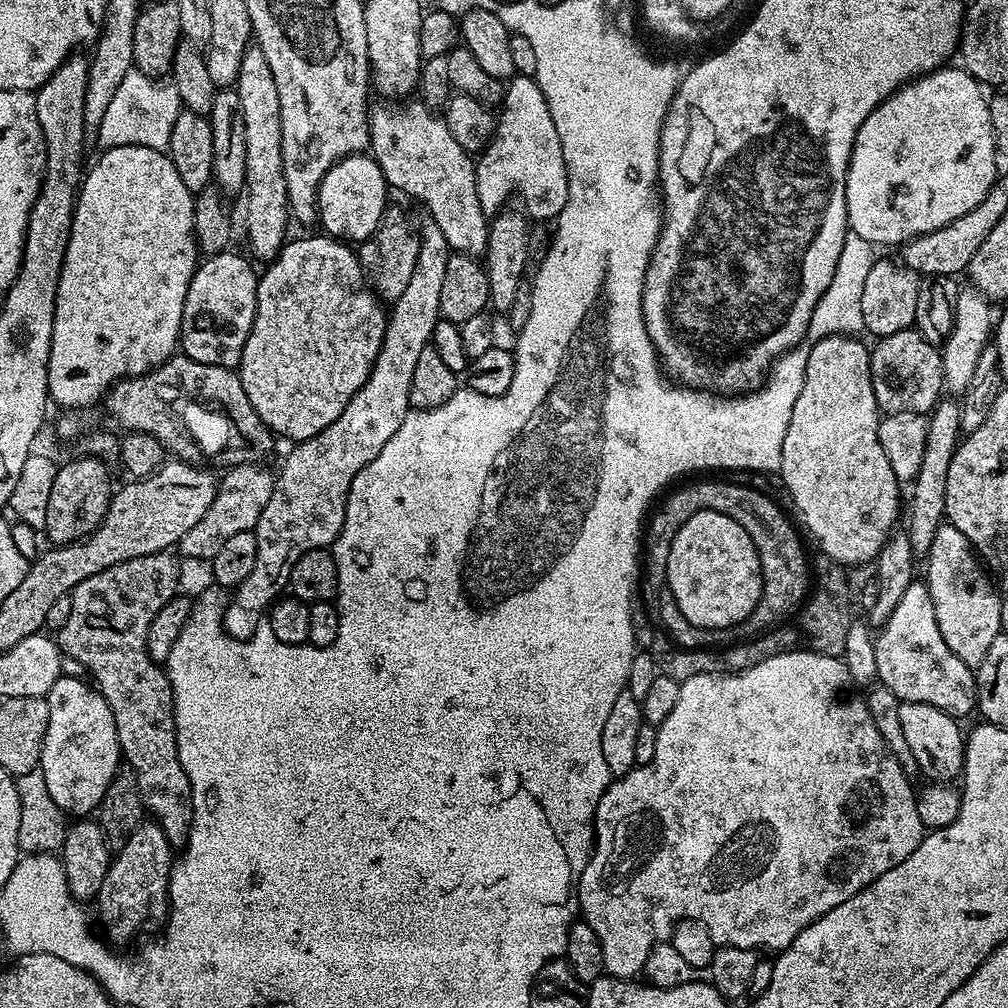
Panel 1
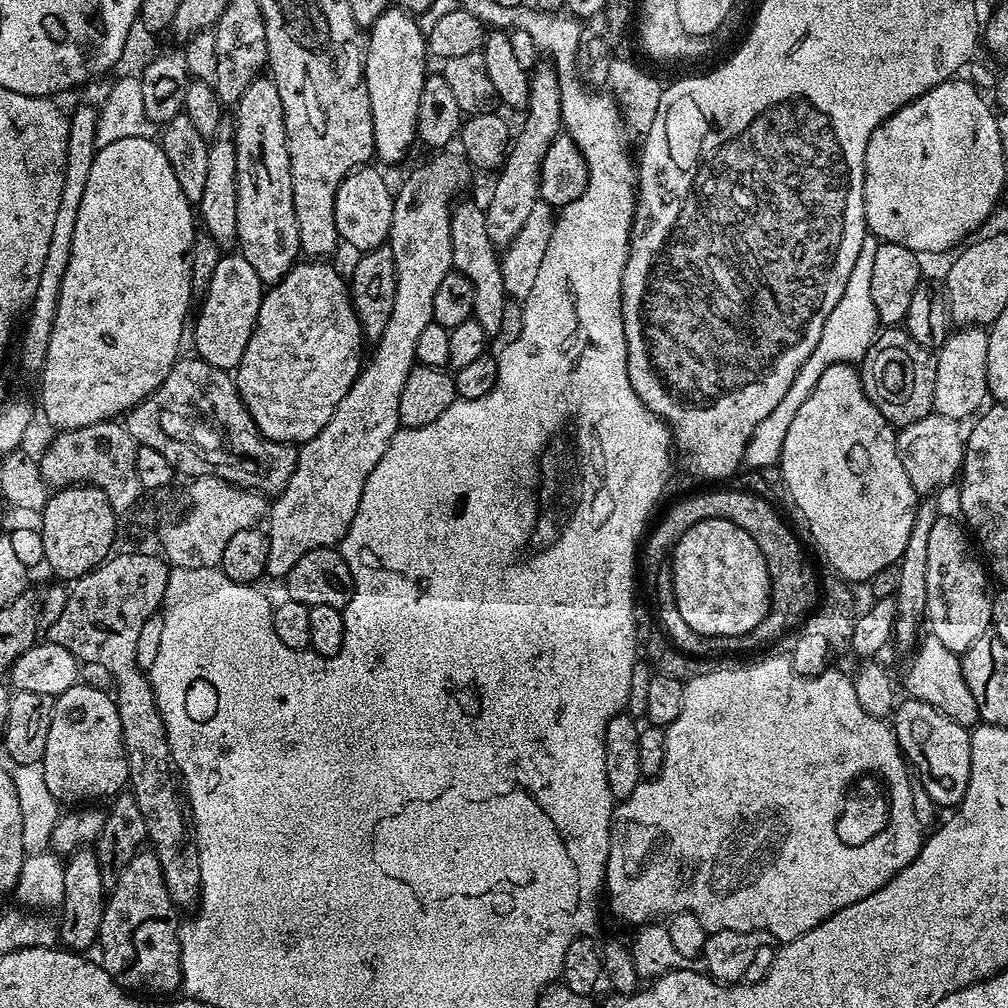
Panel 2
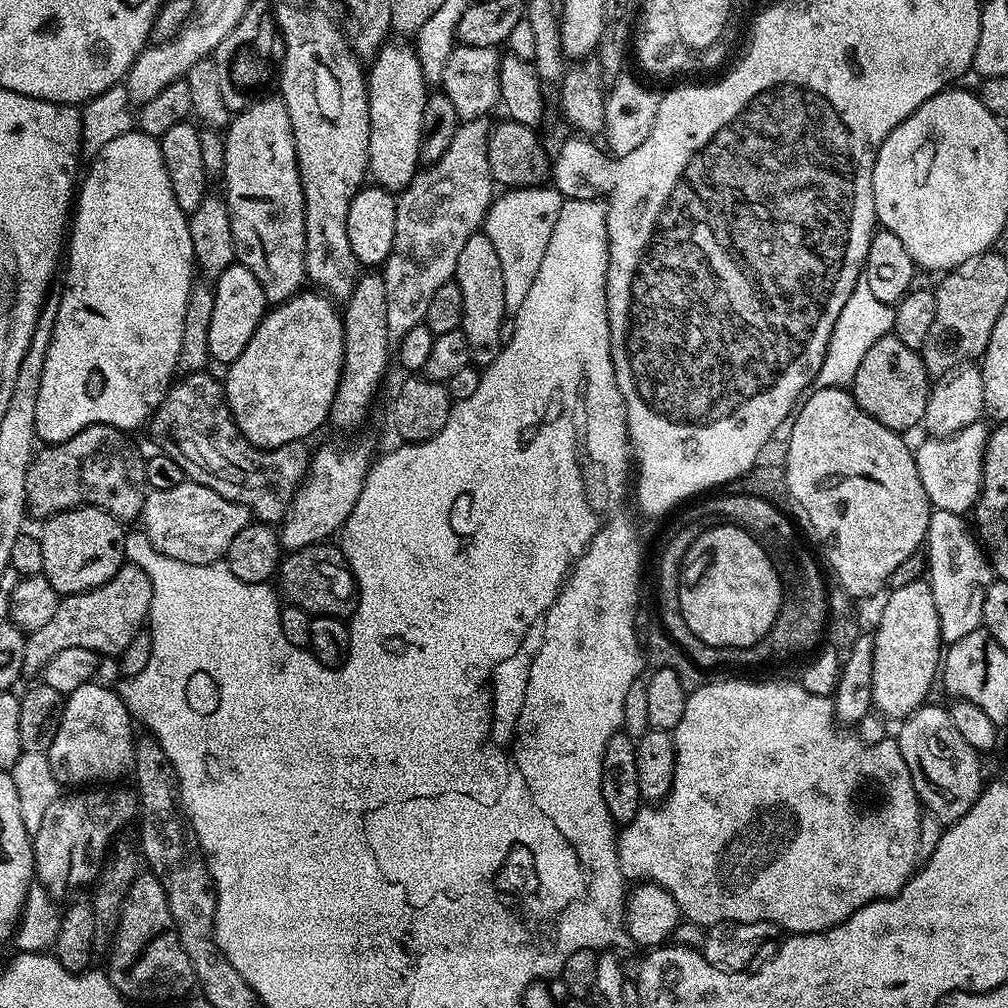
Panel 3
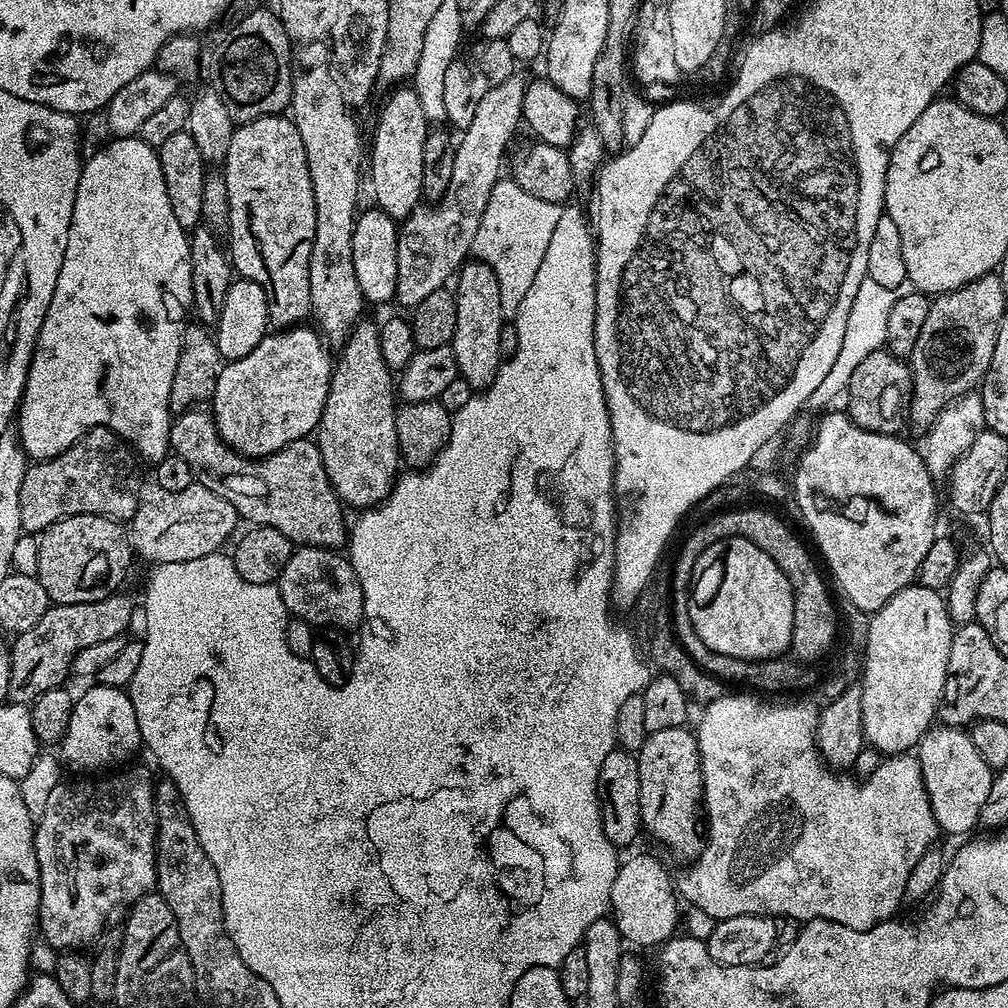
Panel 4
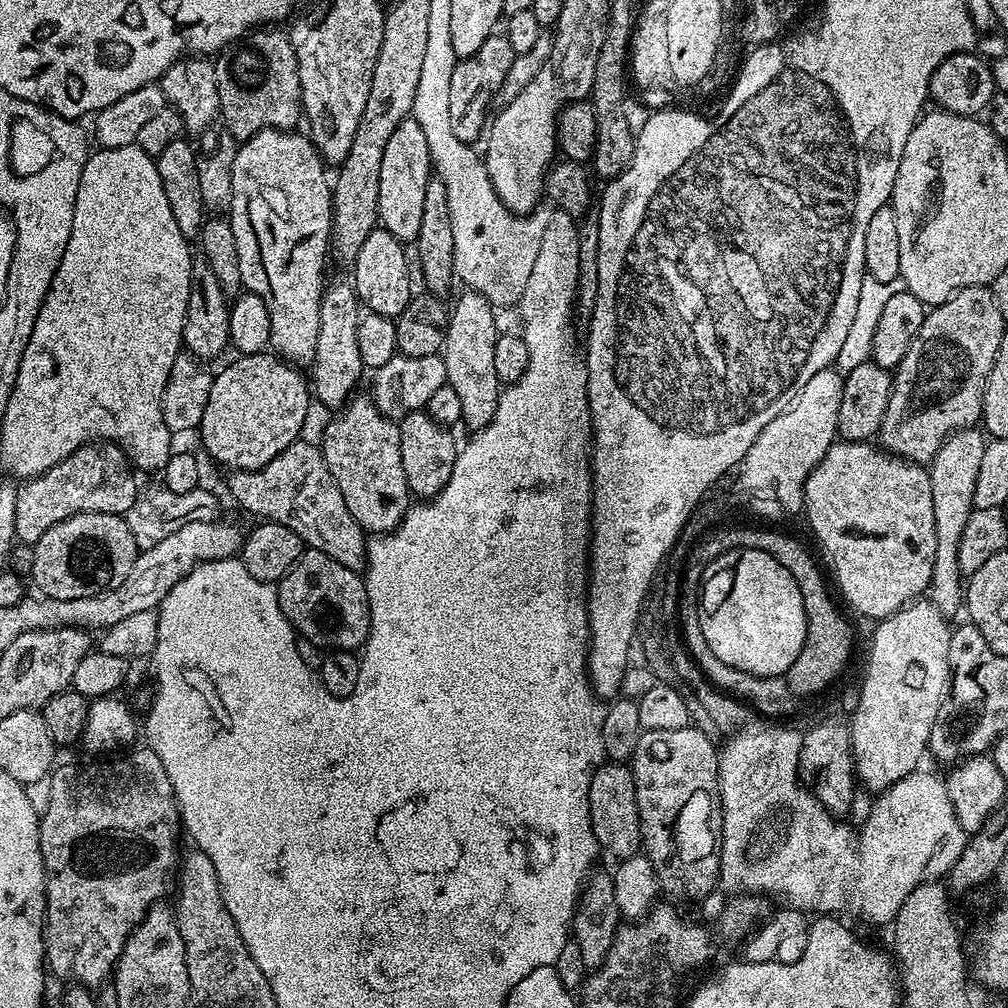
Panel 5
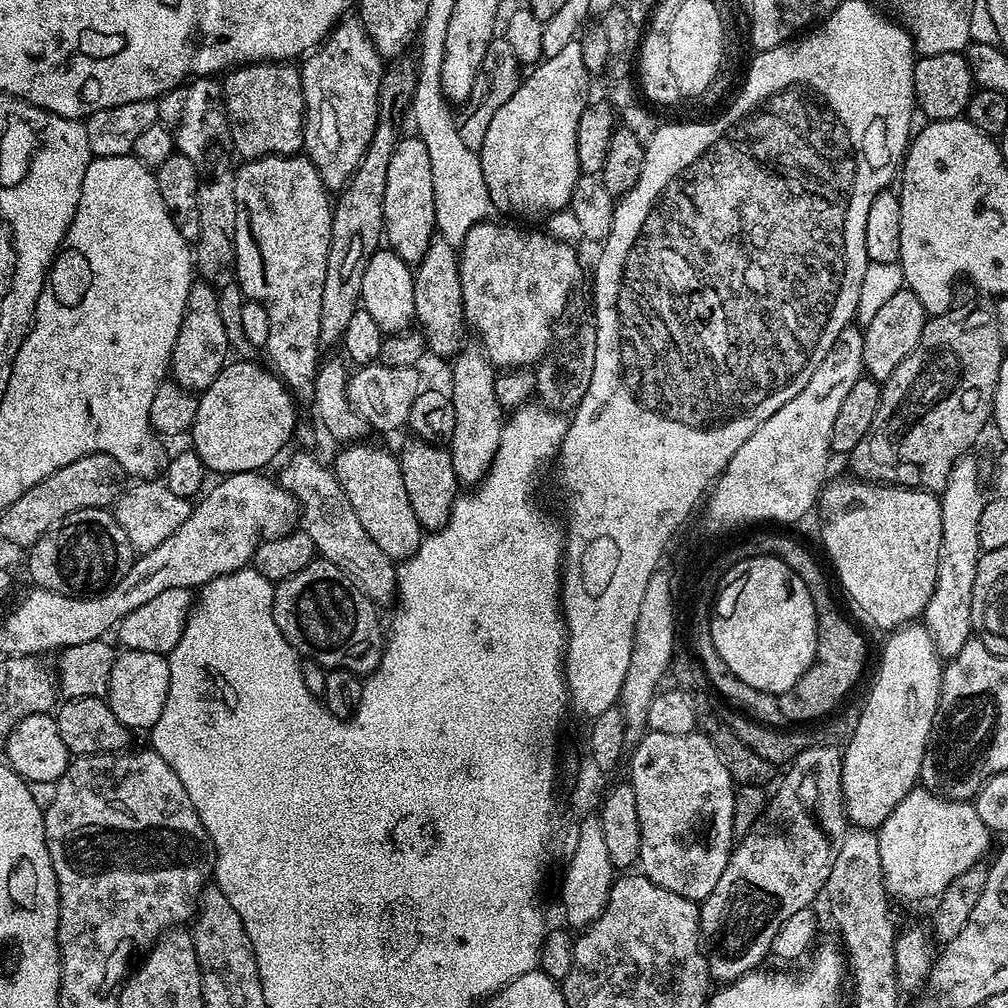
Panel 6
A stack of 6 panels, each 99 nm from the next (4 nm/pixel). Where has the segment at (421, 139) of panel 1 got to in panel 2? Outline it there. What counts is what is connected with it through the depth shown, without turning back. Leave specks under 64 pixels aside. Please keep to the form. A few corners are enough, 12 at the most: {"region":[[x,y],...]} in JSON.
{"region":[[452,209],[452,267],[474,286],[474,319],[500,335],[510,303],[485,209]]}

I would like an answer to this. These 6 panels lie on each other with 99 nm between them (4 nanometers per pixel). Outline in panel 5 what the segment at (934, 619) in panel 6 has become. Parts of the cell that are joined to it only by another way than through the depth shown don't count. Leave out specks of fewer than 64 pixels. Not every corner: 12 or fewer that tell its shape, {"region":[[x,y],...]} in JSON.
{"region":[[953,432],[934,454],[930,602],[961,611],[959,543],[986,436]]}

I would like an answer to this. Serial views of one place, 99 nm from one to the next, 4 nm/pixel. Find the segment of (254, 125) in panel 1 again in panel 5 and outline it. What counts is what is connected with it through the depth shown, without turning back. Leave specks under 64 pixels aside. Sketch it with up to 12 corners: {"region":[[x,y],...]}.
{"region":[[303,131],[234,158],[242,285],[293,366],[318,346],[332,184]]}

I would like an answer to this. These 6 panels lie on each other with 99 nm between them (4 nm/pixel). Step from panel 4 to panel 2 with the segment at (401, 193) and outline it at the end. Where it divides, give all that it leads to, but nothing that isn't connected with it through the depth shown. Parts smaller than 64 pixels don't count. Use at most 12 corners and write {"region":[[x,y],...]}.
{"region":[[390,6],[364,49],[377,161],[416,140],[426,32]]}

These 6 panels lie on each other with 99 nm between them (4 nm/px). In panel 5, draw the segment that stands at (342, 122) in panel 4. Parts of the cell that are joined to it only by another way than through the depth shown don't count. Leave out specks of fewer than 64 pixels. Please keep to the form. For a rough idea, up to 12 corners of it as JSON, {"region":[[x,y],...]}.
{"region":[[347,279],[325,287],[310,388],[331,410],[357,391],[362,305]]}

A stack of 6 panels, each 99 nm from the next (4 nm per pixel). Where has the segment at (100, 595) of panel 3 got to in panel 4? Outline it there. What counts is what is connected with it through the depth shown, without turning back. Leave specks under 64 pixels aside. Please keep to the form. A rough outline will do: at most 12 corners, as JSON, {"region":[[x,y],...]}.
{"region":[[132,600],[50,606],[10,644],[8,700],[59,688],[78,650],[115,636]]}

